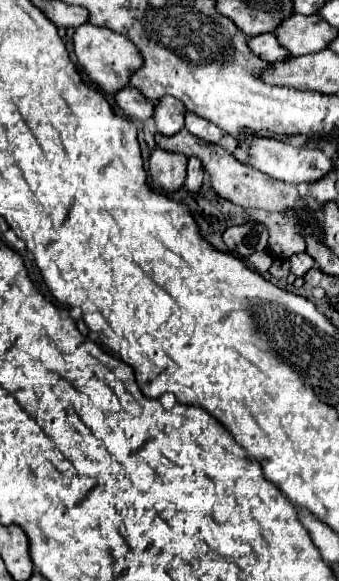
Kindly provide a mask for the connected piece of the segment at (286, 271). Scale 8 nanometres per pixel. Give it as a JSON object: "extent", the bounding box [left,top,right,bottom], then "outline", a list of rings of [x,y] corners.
{"extent":[269,259,290,279],"outline":[[[275,259],[270,267],[269,274],[276,279],[286,278],[290,274],[289,259]]]}

